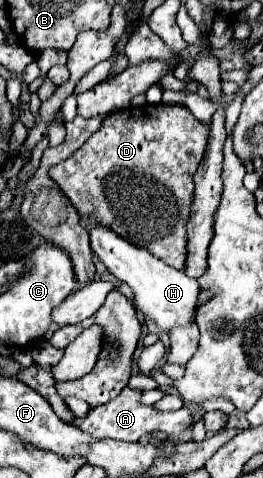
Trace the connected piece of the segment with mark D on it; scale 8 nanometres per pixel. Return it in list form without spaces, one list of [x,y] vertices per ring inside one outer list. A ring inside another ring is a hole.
[[[144,104],[144,106],[130,106],[118,112],[112,112],[110,116],[106,116],[102,120],[102,126],[66,160],[58,162],[56,166],[50,168],[50,178],[60,186],[60,190],[64,190],[64,194],[70,198],[70,202],[76,206],[76,212],[80,214],[80,218],[88,218],[88,214],[92,214],[92,218],[96,218],[96,222],[100,222],[100,226],[108,226],[108,230],[116,230],[116,234],[120,234],[126,242],[132,242],[134,246],[146,248],[150,254],[154,254],[156,258],[164,260],[166,264],[170,264],[176,270],[184,270],[184,260],[186,260],[186,234],[184,234],[184,222],[188,222],[188,210],[192,208],[192,178],[198,170],[200,158],[204,158],[204,150],[208,146],[208,134],[210,134],[210,124],[202,124],[200,120],[196,120],[192,116],[192,112],[184,106],[178,104]]]

